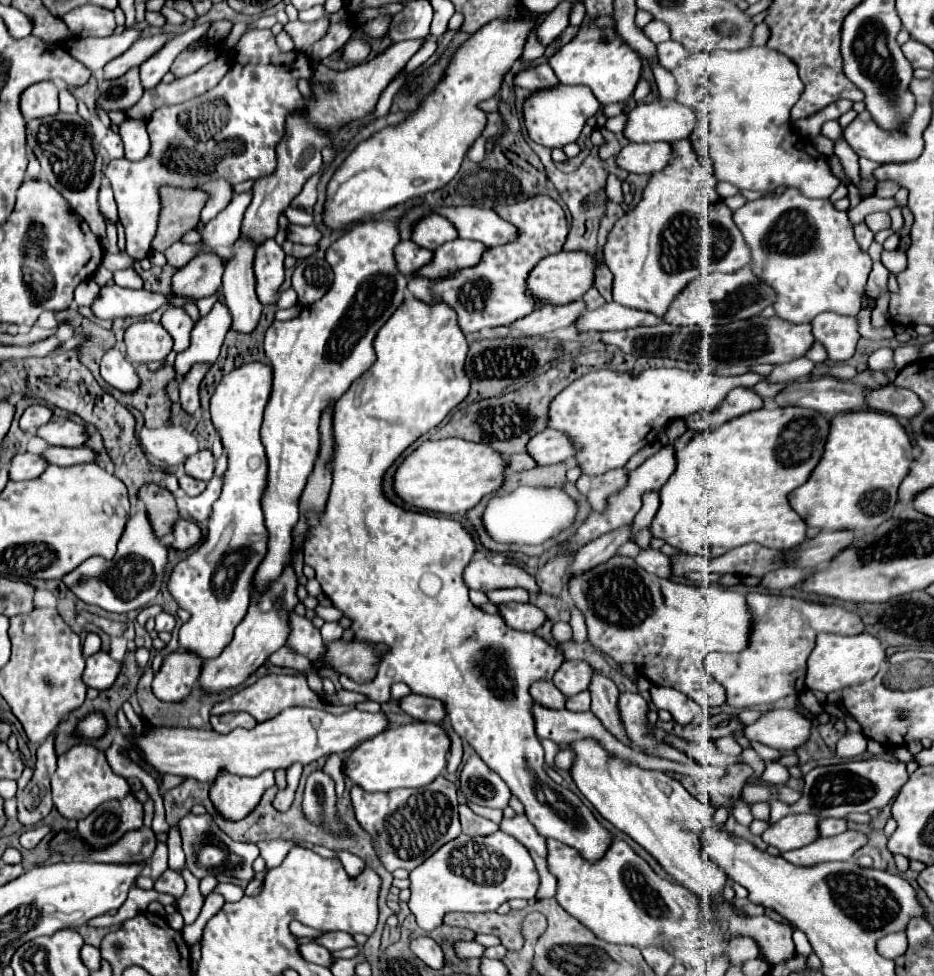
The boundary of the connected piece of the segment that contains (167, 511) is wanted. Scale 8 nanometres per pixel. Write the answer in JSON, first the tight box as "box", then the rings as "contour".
{"box":[139,483,179,537],"contour":[[[151,483],[139,489],[139,499],[147,507],[147,513],[151,515],[151,527],[155,527],[155,535],[159,537],[171,535],[173,525],[179,519],[175,497],[167,489]]]}

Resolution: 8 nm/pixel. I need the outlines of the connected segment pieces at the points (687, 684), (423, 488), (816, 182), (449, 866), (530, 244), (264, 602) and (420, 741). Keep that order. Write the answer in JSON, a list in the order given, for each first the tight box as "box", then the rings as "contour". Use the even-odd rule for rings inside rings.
[{"box":[567,555,751,709],"contour":[[[615,555],[591,571],[569,577],[567,589],[575,607],[585,617],[591,645],[613,657],[619,665],[635,663],[637,673],[653,685],[679,689],[703,709],[725,703],[725,687],[707,675],[703,659],[711,651],[735,653],[747,645],[751,613],[741,593],[721,583],[681,585],[661,579],[643,571],[635,559],[623,555]]]},{"box":[395,439,507,515],"contour":[[[465,439],[425,441],[411,453],[395,473],[397,495],[417,509],[447,515],[465,515],[477,505],[477,497],[495,493],[505,483],[507,459],[485,443]],[[459,499],[459,501],[457,501]]]},{"box":[673,47,839,199],"contour":[[[751,47],[751,49],[739,51],[739,53],[737,53],[737,51],[735,51],[735,53],[733,53],[733,51],[731,51],[731,53],[729,53],[729,51],[713,51],[711,55],[689,55],[689,57],[673,71],[673,75],[675,75],[677,87],[679,87],[679,93],[677,93],[675,101],[679,101],[679,103],[683,103],[683,105],[689,105],[689,107],[695,107],[695,111],[699,111],[699,117],[709,123],[709,133],[705,135],[703,145],[701,145],[697,151],[699,151],[699,153],[707,153],[707,155],[713,159],[715,175],[717,175],[719,181],[729,181],[729,183],[733,183],[738,189],[753,189],[753,191],[777,189],[777,187],[781,187],[781,185],[785,185],[785,187],[799,187],[799,189],[803,191],[803,195],[807,195],[807,197],[819,197],[819,199],[829,199],[831,193],[837,189],[839,181],[837,181],[837,177],[833,177],[833,173],[831,173],[831,169],[829,169],[829,165],[827,165],[827,159],[825,159],[811,143],[807,143],[803,137],[799,137],[799,135],[797,135],[795,131],[791,131],[791,127],[789,127],[789,111],[791,111],[793,103],[801,97],[801,93],[803,93],[803,83],[801,83],[801,79],[799,79],[799,75],[797,75],[797,65],[791,63],[791,59],[789,59],[787,55],[783,55],[783,53],[779,53],[779,51],[773,51],[773,49],[769,49],[769,47]]]},{"box":[409,831,539,933],"contour":[[[503,831],[485,837],[461,833],[413,869],[409,881],[409,909],[417,917],[417,925],[427,933],[443,925],[443,917],[451,911],[495,911],[501,903],[515,897],[535,899],[539,889],[539,873],[529,851]]]},{"box":[409,195,569,333],"contour":[[[539,195],[509,207],[507,205],[495,207],[495,211],[509,223],[515,223],[515,227],[521,227],[519,229],[521,235],[515,243],[489,249],[479,265],[457,271],[455,275],[449,275],[445,279],[425,279],[421,275],[409,279],[409,293],[415,299],[429,305],[437,303],[439,299],[449,307],[453,307],[457,313],[457,323],[463,333],[479,331],[483,327],[511,325],[513,321],[529,315],[535,309],[535,303],[527,299],[527,293],[523,291],[523,283],[527,281],[531,267],[535,267],[543,257],[551,253],[559,253],[563,249],[569,233],[569,225],[563,209],[547,195]]]},{"box":[199,567,299,693],"contour":[[[287,567],[287,571],[283,571],[283,579],[279,579],[279,583],[271,587],[271,595],[267,595],[267,599],[259,599],[261,603],[251,601],[245,619],[235,629],[233,641],[221,651],[219,657],[203,661],[199,677],[203,693],[223,693],[237,685],[243,685],[251,677],[251,673],[257,671],[257,667],[261,667],[269,659],[271,653],[283,647],[283,639],[287,639],[287,611],[293,611],[293,607],[299,603],[295,589],[295,571]]]},{"box":[345,721,451,791],"contour":[[[413,721],[401,727],[389,727],[353,749],[345,765],[345,775],[365,791],[391,791],[399,787],[423,787],[433,783],[447,767],[451,739],[441,725]]]}]

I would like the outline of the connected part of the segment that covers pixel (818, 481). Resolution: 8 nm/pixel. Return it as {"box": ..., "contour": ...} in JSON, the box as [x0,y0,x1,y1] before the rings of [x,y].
{"box":[789,409,911,531],"contour":[[[871,409],[835,415],[823,459],[809,481],[789,495],[789,503],[795,505],[809,527],[831,531],[879,527],[893,515],[897,489],[909,473],[911,455],[911,439],[897,417]]]}

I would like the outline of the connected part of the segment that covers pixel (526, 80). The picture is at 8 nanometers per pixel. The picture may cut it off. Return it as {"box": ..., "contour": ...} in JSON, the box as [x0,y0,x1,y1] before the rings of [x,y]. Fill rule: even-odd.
{"box":[515,63,559,93],"contour":[[[543,63],[543,65],[537,65],[533,69],[521,71],[515,77],[515,85],[517,87],[525,87],[525,89],[529,89],[529,91],[535,93],[535,91],[545,91],[545,89],[557,87],[559,85],[559,79],[551,71],[551,67],[547,63]]]}

